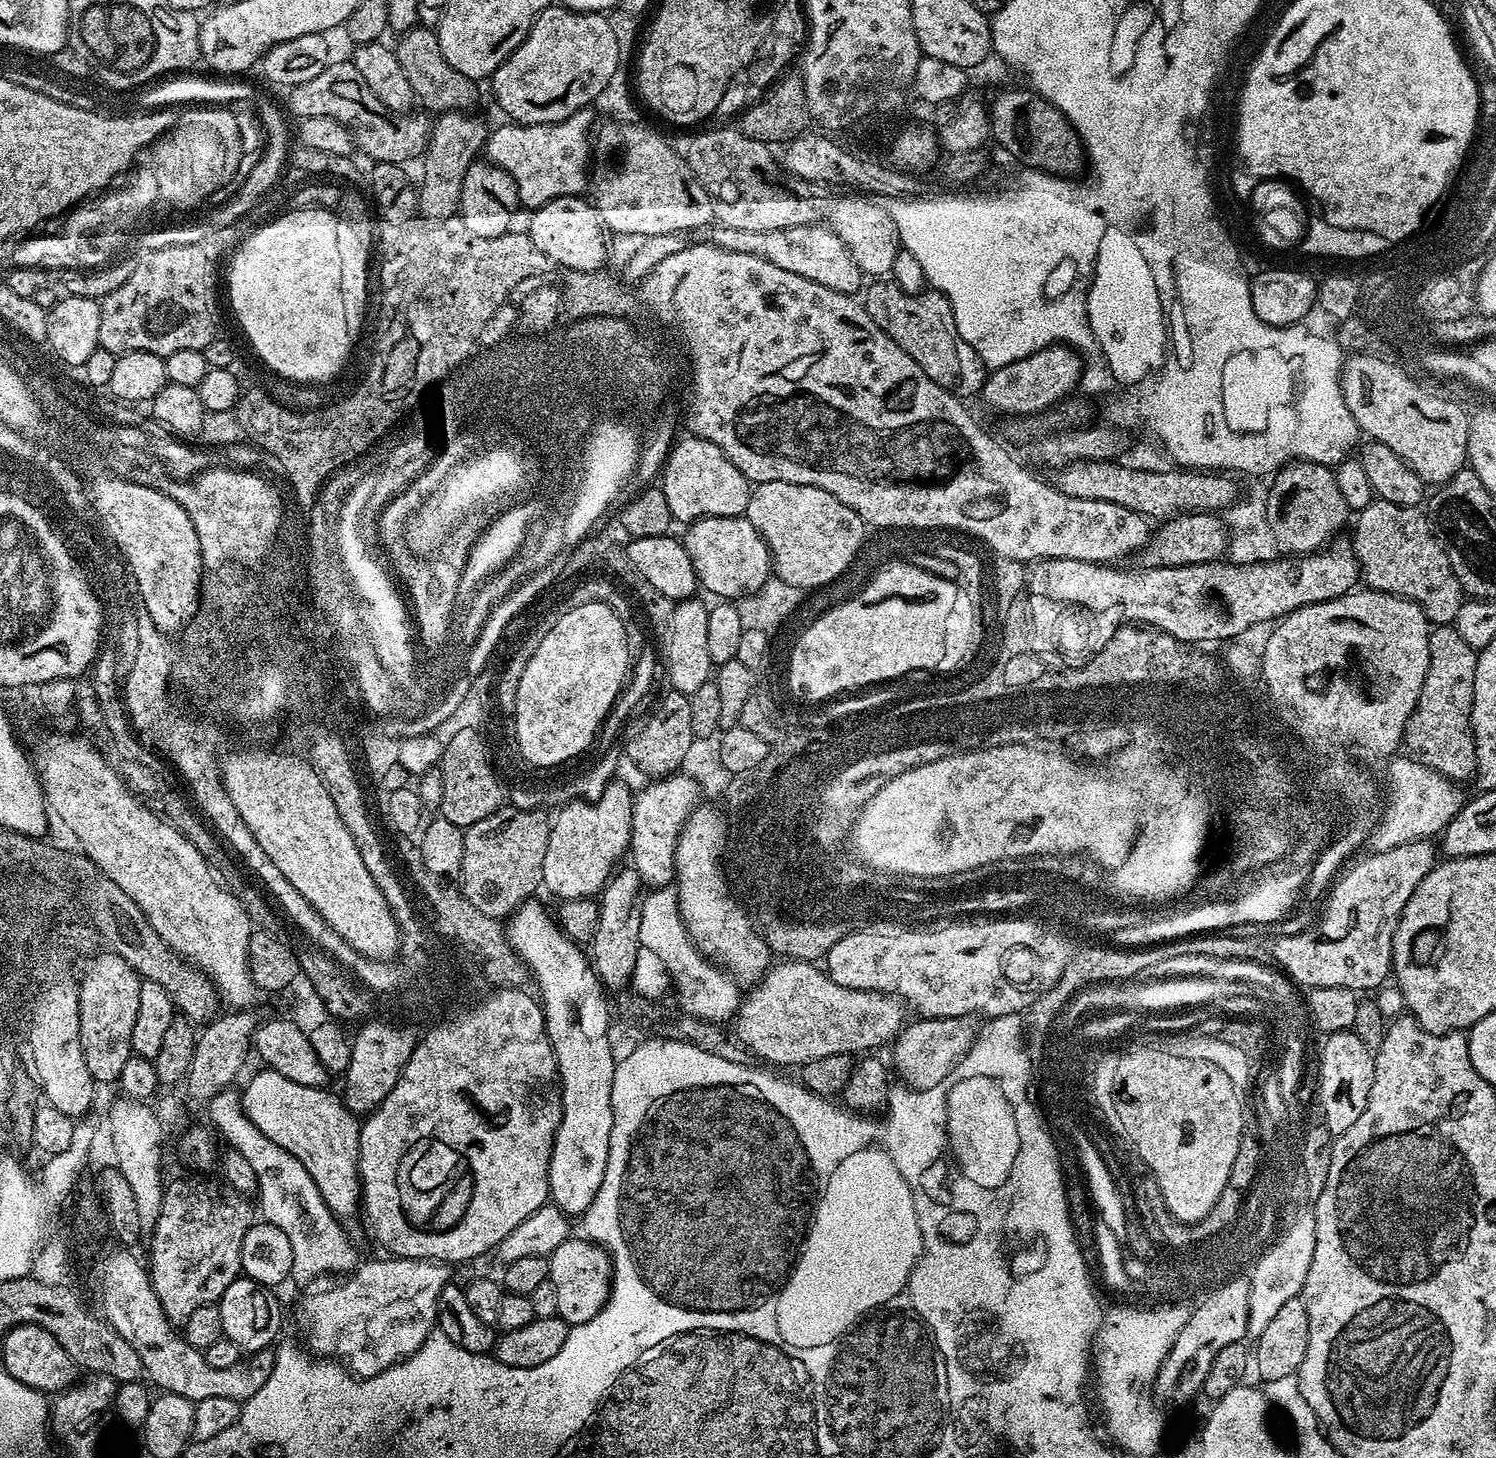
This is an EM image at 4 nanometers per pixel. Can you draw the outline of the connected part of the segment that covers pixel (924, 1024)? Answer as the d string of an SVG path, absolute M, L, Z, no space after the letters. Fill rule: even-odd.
M959 1016L958 1018L934 1018L933 1020L927 1018L916 1018L916 1021L912 1021L907 1023L903 1028L900 1029L900 1032L896 1036L894 1043L891 1045L892 1048L892 1060L891 1063L894 1065L896 1063L896 1068L900 1071L900 1076L905 1080L906 1083L910 1084L914 1087L914 1090L923 1090L926 1088L933 1088L936 1084L945 1083L953 1075L954 1069L959 1065L960 1061L964 1059L965 1056L968 1055L968 1050L972 1046L972 1041L976 1039L978 1035L977 1025L972 1025L973 1021L966 1016Z

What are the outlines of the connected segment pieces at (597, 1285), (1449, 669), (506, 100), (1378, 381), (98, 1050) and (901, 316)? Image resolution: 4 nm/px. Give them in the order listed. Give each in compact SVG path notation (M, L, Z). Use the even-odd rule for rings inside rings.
M569 1238L562 1242L548 1260L548 1274L558 1293L556 1315L570 1326L590 1322L594 1314L603 1310L612 1294L612 1261L609 1253L587 1238L579 1239Z
M1436 626L1428 634L1428 670L1422 682L1422 690L1416 699L1412 717L1404 728L1403 743L1407 751L1423 767L1433 768L1453 782L1464 782L1476 770L1476 740L1472 736L1472 703L1474 702L1474 670L1476 669L1477 649L1462 639L1455 626Z
M549 6L540 11L528 36L496 67L490 77L496 104L509 121L518 124L557 124L575 112L587 109L588 103L599 101L616 68L621 67L618 41L611 30L608 16L594 12L574 12L563 6Z
M1352 354L1347 357L1346 360L1346 371L1341 375L1340 378L1340 389L1342 394L1346 398L1346 406L1350 410L1350 414L1354 418L1357 429L1361 433L1365 432L1365 437L1368 440L1377 440L1382 442L1386 446L1390 446L1390 450L1394 450L1394 454L1398 454L1398 458L1402 458L1407 464L1412 467L1418 474L1418 478L1423 480L1425 485L1428 486L1439 486L1445 484L1450 478L1454 478L1454 474L1458 474L1461 468L1465 467L1468 458L1468 421L1470 419L1469 413L1463 412L1454 401L1448 396L1439 396L1436 392L1431 392L1428 388L1423 388L1418 381L1412 376L1407 376L1402 369L1396 364L1391 364L1388 360L1383 360L1383 355L1380 354Z
M102 950L89 962L85 974L82 974L79 998L83 1001L80 1007L80 1041L82 1054L86 1062L86 1070L90 1070L93 1081L97 1085L115 1085L122 1074L122 1066L126 1066L132 1057L132 1035L134 1034L134 1021L138 1018L138 990L141 977L118 953L111 950Z
M880 278L869 284L862 296L864 309L870 314L872 321L891 340L898 342L898 346L902 346L902 350L906 350L906 354L910 354L910 358L914 358L914 362L918 362L918 366L922 366L925 376L930 377L934 382L938 382L938 386L942 386L945 392L952 396L969 398L968 396L974 395L975 392L977 395L983 389L986 379L986 366L980 355L961 336L956 335L956 323L954 322L952 307L948 299L944 297L943 292L935 290L904 292L888 278Z

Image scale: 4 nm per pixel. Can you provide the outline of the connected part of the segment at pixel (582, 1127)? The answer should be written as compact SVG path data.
M536 898L521 904L507 924L509 947L523 961L531 979L536 979L535 991L542 1001L544 1025L560 1071L562 1118L550 1154L550 1200L567 1217L580 1218L602 1186L610 1150L612 1087L617 1064L607 1038L609 997L585 949L562 931L553 913L547 912Z

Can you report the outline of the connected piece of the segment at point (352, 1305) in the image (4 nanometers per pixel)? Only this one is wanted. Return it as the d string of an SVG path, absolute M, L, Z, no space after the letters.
M387 1259L361 1263L347 1278L337 1279L340 1280L337 1284L306 1297L304 1309L300 1312L304 1319L304 1336L309 1344L307 1347L317 1357L338 1358L339 1363L357 1378L376 1376L379 1372L385 1372L391 1364L398 1364L408 1356L413 1356L434 1331L428 1324L424 1324L424 1320L416 1320L416 1260Z

